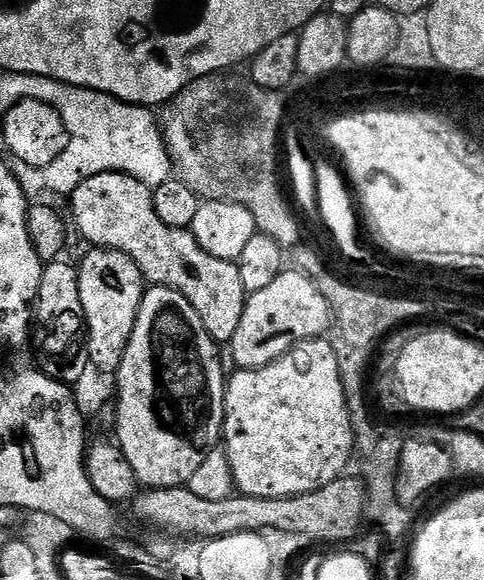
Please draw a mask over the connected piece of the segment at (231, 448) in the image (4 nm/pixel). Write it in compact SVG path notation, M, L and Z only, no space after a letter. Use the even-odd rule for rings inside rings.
M318 338L316 340L304 340L299 342L283 358L271 362L262 368L243 368L234 371L228 377L225 385L225 431L223 433L223 451L229 459L229 465L233 470L233 483L236 491L242 496L251 498L291 498L292 496L302 496L311 494L331 482L340 480L345 468L349 464L349 459L355 456L355 437L353 434L353 420L349 416L349 407L345 401L345 391L343 382L339 374L339 362L333 349L332 343L328 339Z

